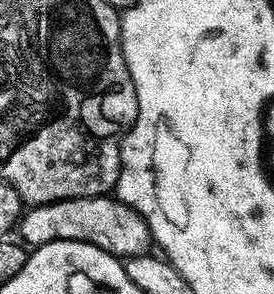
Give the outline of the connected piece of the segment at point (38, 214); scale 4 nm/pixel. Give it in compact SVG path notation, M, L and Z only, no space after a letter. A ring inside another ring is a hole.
M98 196L96 198L74 198L64 201L35 204L27 208L18 221L19 238L29 246L42 246L54 240L78 240L81 243L96 245L110 255L124 259L131 255L141 254L145 243L149 242L149 231L146 220L139 217L130 206L111 196Z

